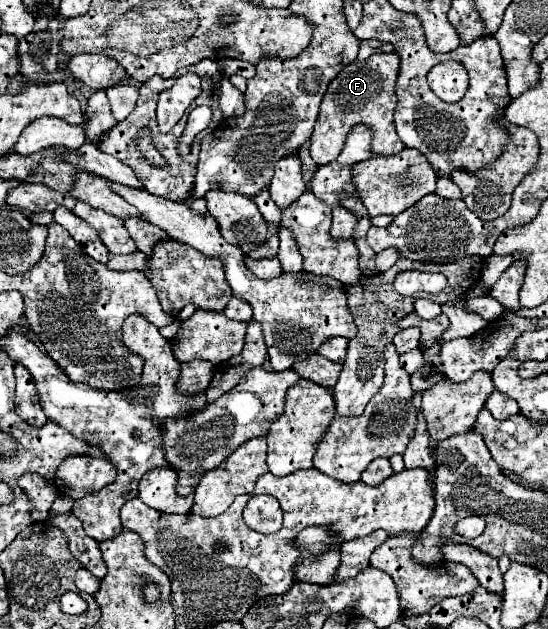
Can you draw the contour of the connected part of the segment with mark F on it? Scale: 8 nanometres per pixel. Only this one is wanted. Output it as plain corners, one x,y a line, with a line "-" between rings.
383,53
371,55
367,61
353,61
351,65
343,67
339,75
331,81
319,117
315,121
315,129
311,135
311,157
317,165
327,165
335,161
345,145
345,137
353,125
367,125
373,131
371,151
377,155
395,155
405,149
401,139
395,133
393,125
393,111
397,105
395,95
395,81
399,73
399,59
397,53

